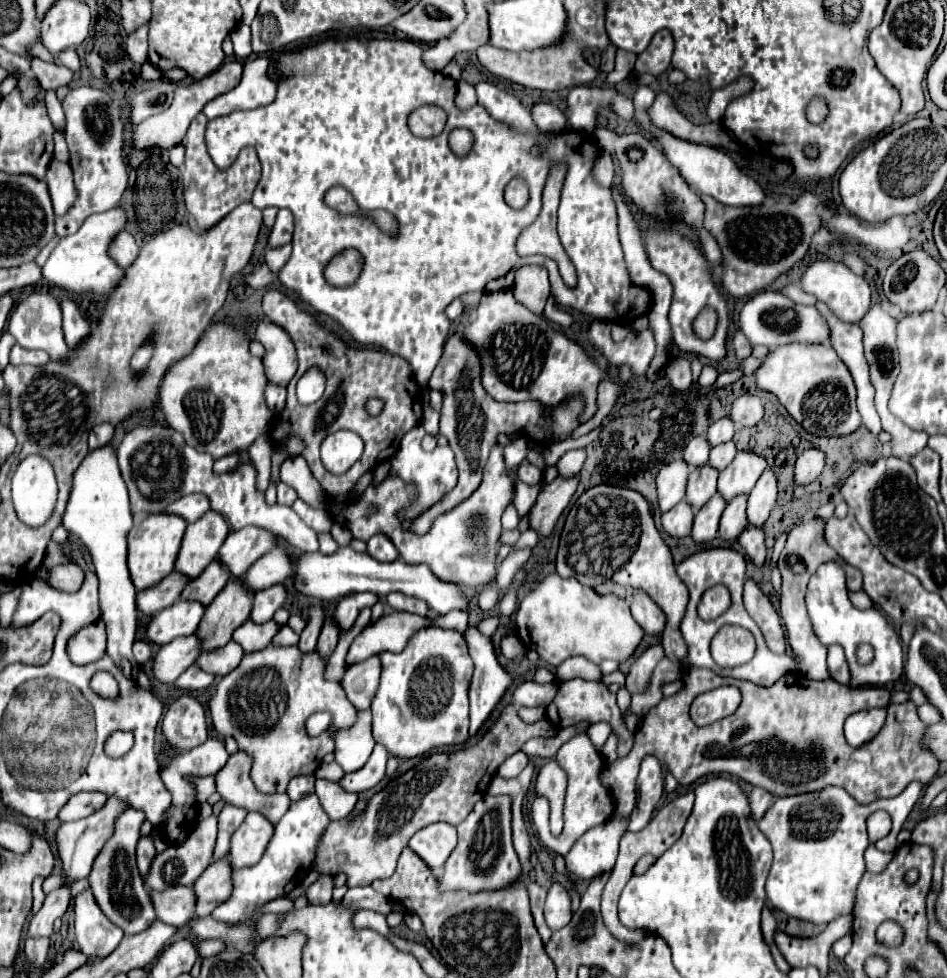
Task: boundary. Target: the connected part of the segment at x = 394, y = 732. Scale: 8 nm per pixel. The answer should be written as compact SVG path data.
M425 628L425 630L419 630L409 640L403 652L399 654L383 652L379 654L379 658L383 664L381 684L371 704L375 742L383 744L391 754L399 758L413 758L437 748L461 744L469 738L467 690L471 682L471 658L461 632L443 630L443 628Z

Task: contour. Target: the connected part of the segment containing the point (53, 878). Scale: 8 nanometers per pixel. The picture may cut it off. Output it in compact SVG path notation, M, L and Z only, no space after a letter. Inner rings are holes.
M50 843L54 858L55 858L55 864L52 871L52 875L49 875L43 882L42 888L45 894L48 894L50 891L53 891L54 889L57 889L61 886L63 886L63 880L62 880L62 862L58 856L58 851L55 848L54 843Z

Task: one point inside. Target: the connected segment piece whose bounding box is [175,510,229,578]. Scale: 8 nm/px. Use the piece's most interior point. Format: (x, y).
(201, 542)

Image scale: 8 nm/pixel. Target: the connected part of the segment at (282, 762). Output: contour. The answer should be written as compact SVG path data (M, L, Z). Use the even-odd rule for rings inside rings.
M267 646L245 656L241 666L217 684L209 700L215 730L223 736L235 736L239 748L253 756L251 780L261 794L285 792L293 776L313 774L323 756L333 752L335 730L355 724L359 710L347 700L341 682L325 678L327 662L327 658L319 658L317 650L303 654L299 646ZM315 712L329 712L333 716L327 734L307 734L305 720Z

